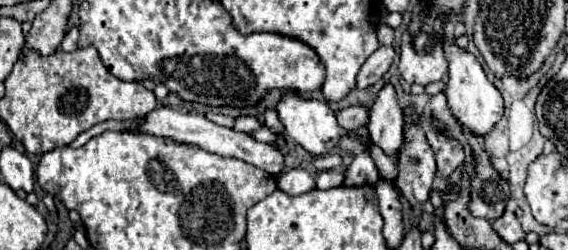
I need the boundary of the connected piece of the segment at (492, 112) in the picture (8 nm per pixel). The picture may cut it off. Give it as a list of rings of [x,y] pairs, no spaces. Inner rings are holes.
[[[445,38],[445,56],[449,60],[449,76],[447,76],[447,88],[445,88],[449,110],[457,118],[457,122],[461,122],[463,130],[485,138],[503,116],[503,98],[499,90],[493,86],[493,82],[487,80],[477,58],[469,52],[459,50],[453,44],[453,40],[447,40],[447,38]]]

